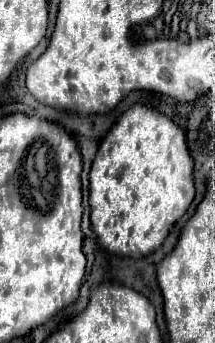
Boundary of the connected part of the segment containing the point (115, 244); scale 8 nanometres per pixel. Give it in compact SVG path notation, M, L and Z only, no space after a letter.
M136 104L114 124L114 128L102 140L98 154L90 170L90 222L98 238L98 244L118 256L146 256L162 246L174 222L184 216L190 202L194 200L192 180L192 158L188 154L186 136L168 116Z

